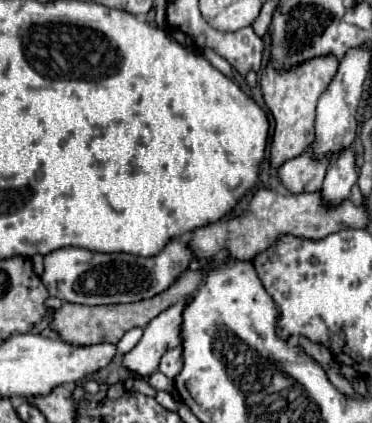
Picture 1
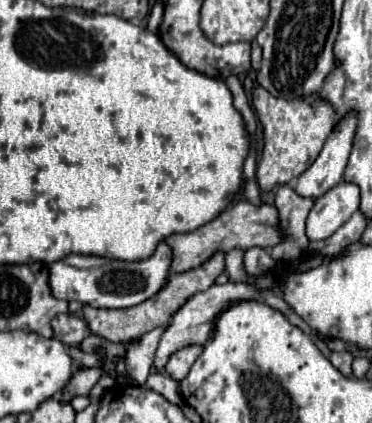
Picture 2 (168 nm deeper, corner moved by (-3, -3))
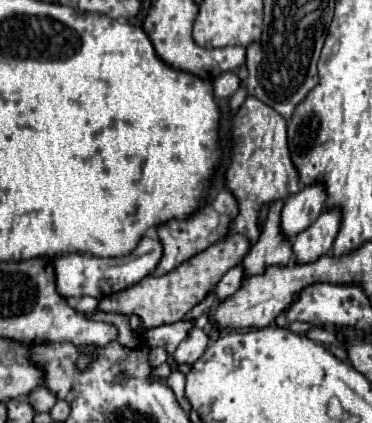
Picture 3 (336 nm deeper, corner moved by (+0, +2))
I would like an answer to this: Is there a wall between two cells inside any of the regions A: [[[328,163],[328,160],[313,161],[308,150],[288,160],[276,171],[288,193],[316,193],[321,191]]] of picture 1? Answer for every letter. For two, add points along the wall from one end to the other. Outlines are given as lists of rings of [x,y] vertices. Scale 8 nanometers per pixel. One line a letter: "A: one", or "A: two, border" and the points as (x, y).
A: one

